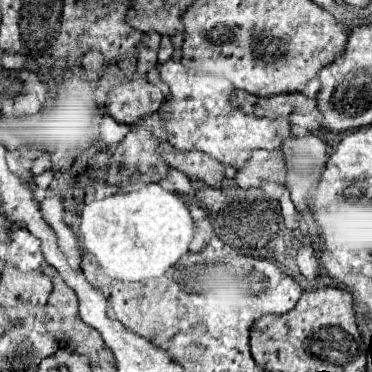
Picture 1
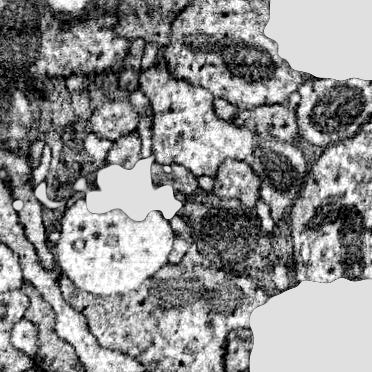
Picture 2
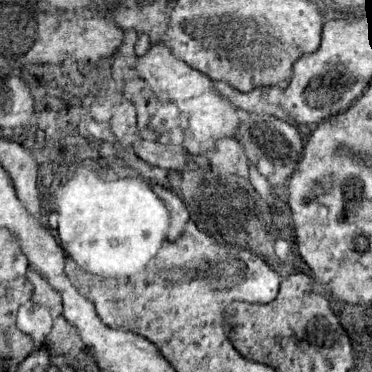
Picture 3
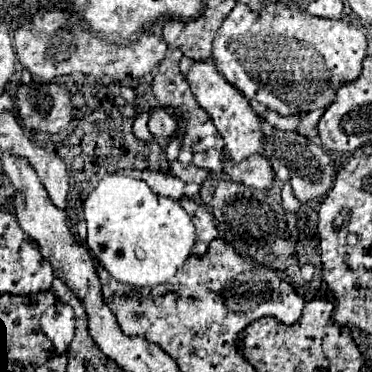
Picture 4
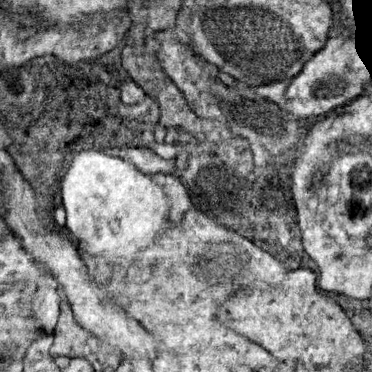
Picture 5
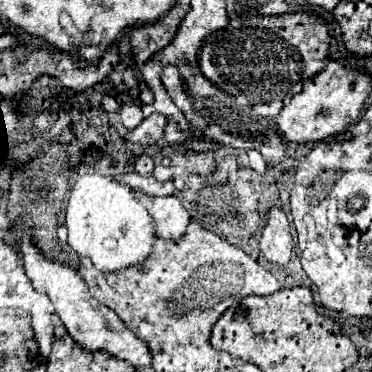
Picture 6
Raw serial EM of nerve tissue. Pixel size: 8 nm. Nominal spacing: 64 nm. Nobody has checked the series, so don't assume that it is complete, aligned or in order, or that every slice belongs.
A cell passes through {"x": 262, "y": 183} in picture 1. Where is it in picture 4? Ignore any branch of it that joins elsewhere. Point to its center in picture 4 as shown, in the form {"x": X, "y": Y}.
{"x": 258, "y": 173}

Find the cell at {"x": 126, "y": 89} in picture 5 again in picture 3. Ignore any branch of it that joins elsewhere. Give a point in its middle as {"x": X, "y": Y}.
{"x": 124, "y": 125}

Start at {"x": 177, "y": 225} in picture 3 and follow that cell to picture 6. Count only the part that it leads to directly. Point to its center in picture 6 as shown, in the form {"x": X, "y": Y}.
{"x": 172, "y": 219}

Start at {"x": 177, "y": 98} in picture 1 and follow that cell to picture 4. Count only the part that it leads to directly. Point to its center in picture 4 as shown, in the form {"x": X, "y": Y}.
{"x": 236, "y": 120}

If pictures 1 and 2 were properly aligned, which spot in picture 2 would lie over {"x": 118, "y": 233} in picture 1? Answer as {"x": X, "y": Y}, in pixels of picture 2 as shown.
{"x": 98, "y": 246}

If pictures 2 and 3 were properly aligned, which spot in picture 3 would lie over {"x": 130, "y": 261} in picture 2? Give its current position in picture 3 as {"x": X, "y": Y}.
{"x": 130, "y": 244}

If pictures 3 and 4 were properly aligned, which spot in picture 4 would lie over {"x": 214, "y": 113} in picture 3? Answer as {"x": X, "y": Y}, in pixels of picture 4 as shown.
{"x": 250, "y": 133}

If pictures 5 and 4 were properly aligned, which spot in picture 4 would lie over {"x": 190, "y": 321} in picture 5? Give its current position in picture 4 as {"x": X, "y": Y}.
{"x": 204, "y": 346}

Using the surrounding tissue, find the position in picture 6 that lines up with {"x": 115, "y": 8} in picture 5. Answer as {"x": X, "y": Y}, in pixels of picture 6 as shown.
{"x": 115, "y": 27}

